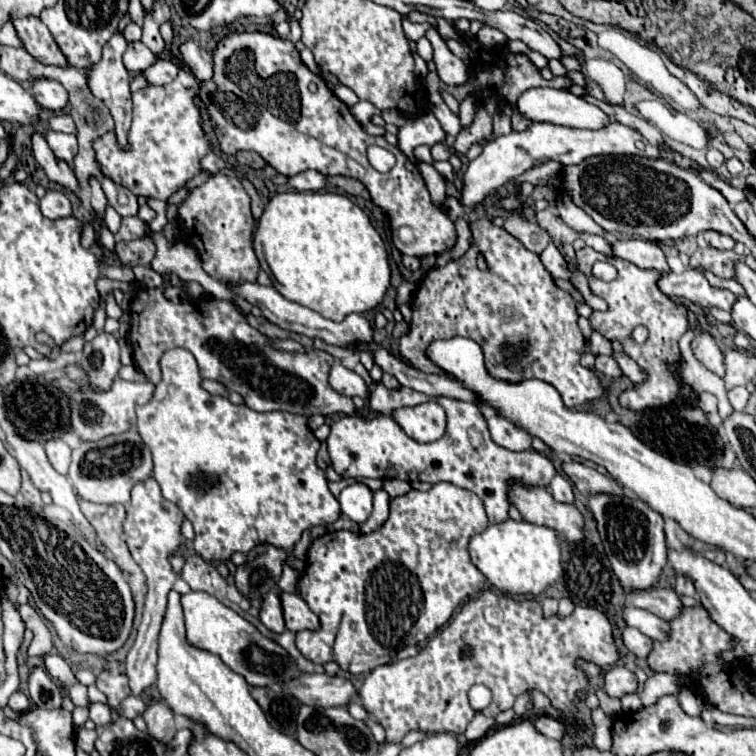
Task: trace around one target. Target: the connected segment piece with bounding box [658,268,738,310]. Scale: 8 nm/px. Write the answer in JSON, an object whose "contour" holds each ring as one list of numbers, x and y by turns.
{"contour":[[688,268,682,274,666,274,660,278,660,290,668,296,678,296,678,298,688,298,694,304,702,308,716,306,720,310,732,310,732,304,738,300,736,294,724,288,714,288,706,280,706,276,698,270]]}

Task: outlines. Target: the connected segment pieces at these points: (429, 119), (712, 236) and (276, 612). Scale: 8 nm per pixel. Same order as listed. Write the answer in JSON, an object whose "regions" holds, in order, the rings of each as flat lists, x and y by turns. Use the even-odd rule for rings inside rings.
{"regions":[[[424,112,416,118,410,118,404,126,400,126,396,136,398,136,398,148,410,160,414,156,416,146,420,146,420,144,434,146,438,142,444,142,444,138,446,138,440,122,436,120,436,116,432,112]],[[712,230,704,232,704,238,706,238,708,246,710,248,716,248,716,250,732,250,734,244,736,244,736,240,732,240,730,236,724,236,724,234,712,232]],[[270,592,266,602,262,604,260,608,260,620,262,624,276,632,276,634,282,634,284,632,284,616,280,612,280,598,278,598,278,592]]]}

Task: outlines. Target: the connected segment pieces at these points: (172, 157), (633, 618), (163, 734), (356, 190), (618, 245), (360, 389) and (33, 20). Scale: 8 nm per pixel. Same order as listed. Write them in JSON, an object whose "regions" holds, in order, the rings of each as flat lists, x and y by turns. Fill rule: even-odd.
{"regions":[[[178,62,178,66,182,66,182,68,178,70,178,76,174,78,174,82,170,82,166,86,146,86,132,94,132,128,128,132,128,148,123,150,119,147,114,132,100,136,92,142,96,162,100,164,102,176,112,178,120,186,126,186,136,196,158,198,164,202,174,192,184,188,184,184,190,178,194,178,196,174,202,172,200,160,210,152,210,142,206,140,204,128,200,124,200,108,196,104,200,84,196,82,192,72,182,62]],[[624,606,622,618,628,626,638,628,642,634,646,634,652,640,664,640,664,636,668,636,668,622,660,620,658,616,652,616,652,612,648,612,648,610]],[[152,702,142,716,144,716,146,726,148,726,146,732,154,740,158,740,160,744,168,744,174,738,174,734,176,734,174,714,164,702]],[[328,176,326,180,328,180,328,184,334,184,334,186,342,188,344,192,348,192,348,194,352,194,352,196,362,196,364,200,370,198,370,194,368,194,368,190,364,188,364,184,358,182,358,180,354,180,354,178,346,178,346,176]],[[630,238,630,240,614,240,610,242,612,258,622,258,638,268,652,268,652,270,666,270,666,258,664,252,658,244,640,240,640,238]],[[336,362,330,370,330,386,336,392,350,396,350,398,354,398,354,396,360,396,364,400,368,398,368,384,356,372,344,368,340,362]],[[26,16,12,20,18,38,24,44,24,50,34,56,42,64,52,64,52,66,68,66,66,56,58,48,54,36,46,28,46,24,36,18,36,16]]]}

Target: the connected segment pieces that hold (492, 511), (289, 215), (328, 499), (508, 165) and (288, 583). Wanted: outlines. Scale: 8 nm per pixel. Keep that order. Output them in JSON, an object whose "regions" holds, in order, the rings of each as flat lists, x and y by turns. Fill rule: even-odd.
{"regions":[[[378,384,370,392,368,400,370,410,378,410,382,416,374,420,364,420,360,416,340,416,330,428,328,436,328,452,332,458,332,466,344,478,400,478,400,480,420,480,428,484,450,482,458,488,472,490,486,506,486,516,490,524,500,524,508,520,508,486,518,482,526,488,548,486,556,476,556,468,552,462,536,452,522,450,512,452,498,446,484,424,484,416,476,404,468,404,452,398,430,398,412,388,388,390,384,384],[422,402,438,402,448,416,446,434,430,444,418,444,408,438,392,420,392,410,398,406,418,406]],[[284,192,284,194,276,194,264,208,264,214,262,218,258,220,256,224,256,232,254,232,254,248,256,246,262,246,264,250,264,258,266,258,266,264,268,264,268,270,270,270,270,276,272,276,272,284,274,288,286,298,286,300,292,300,292,302,298,302,298,304,304,304,306,308,312,308,314,312,320,312,320,316,328,318,328,320,344,320,348,314,356,312,356,314,362,314,362,312,368,312,368,310,374,310,376,306,382,304,388,288,390,288,390,264,388,264,388,252,386,252,386,246,384,246,384,240,380,238,380,234,376,232,376,228,370,224,370,218,368,214,356,206,350,198,342,196,342,194,334,194,334,192]],[[172,348,172,352,164,352,164,356,160,360,160,366,162,366,162,380,156,386,154,398,148,404,136,408,136,414,138,414,138,426,136,428,140,428,138,434,140,434,142,442,152,452,152,458,154,458,154,478,160,484,162,496,166,500,174,502,184,512,184,516,192,522,194,532,196,532,194,550,206,562,224,562,224,560,230,560,230,556,234,552,248,554,256,544,272,544,272,546,278,546,278,548,294,548,294,544,300,540,300,536,302,536,302,532,306,528,318,526,318,524,326,526,326,524,332,524,332,522,336,522,340,518,340,504,338,504,338,500,334,498,334,494,328,488,328,478,326,478,324,470,318,468,318,464,316,464,316,452,320,448,320,442,314,438,314,434,308,428,304,416,296,416,296,414,290,414,290,412,266,412,266,414,260,414,260,412,250,410,246,404,232,404,224,396,212,396,212,394,208,394,200,386,202,378,198,374,196,360,194,360,194,356,188,350]],[[612,120,600,130,560,128,554,124,530,124,522,132,510,132,508,136,494,136,484,146,484,152,468,164,468,170,464,174,462,204,464,206,480,204,486,196,492,196,496,188,502,188,508,180,518,178,522,172,540,166,548,160,556,160,562,166,572,166,584,162,590,156,602,156,602,154,636,154,648,158,664,158,662,150,650,144,638,130,628,128,616,120]],[[284,566,284,572,282,572,282,578,280,578,278,586,284,592,294,592,296,590,296,584,298,584,298,578,300,578,300,572,298,570,292,570,292,566]]]}

